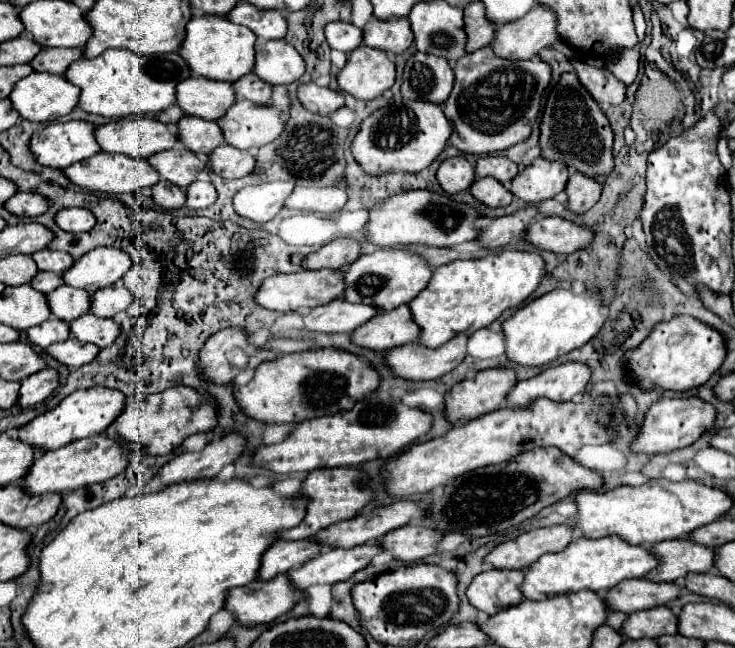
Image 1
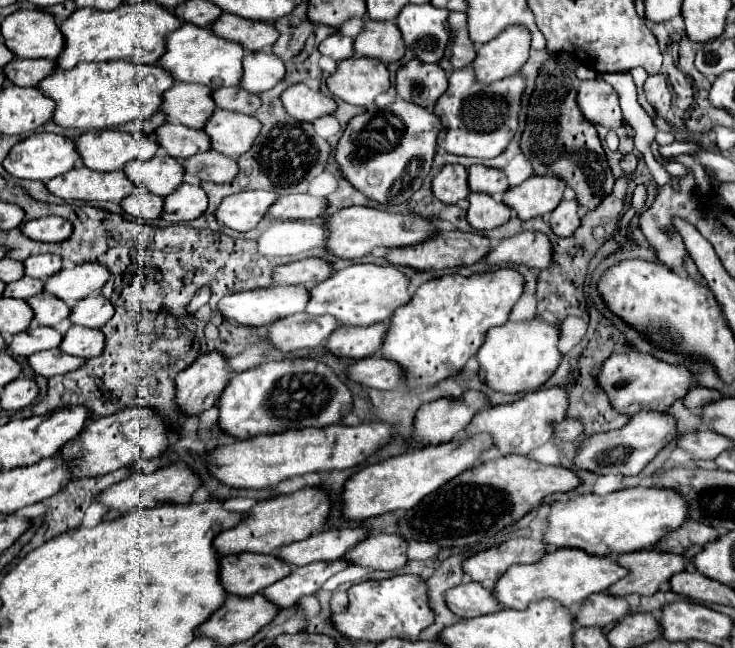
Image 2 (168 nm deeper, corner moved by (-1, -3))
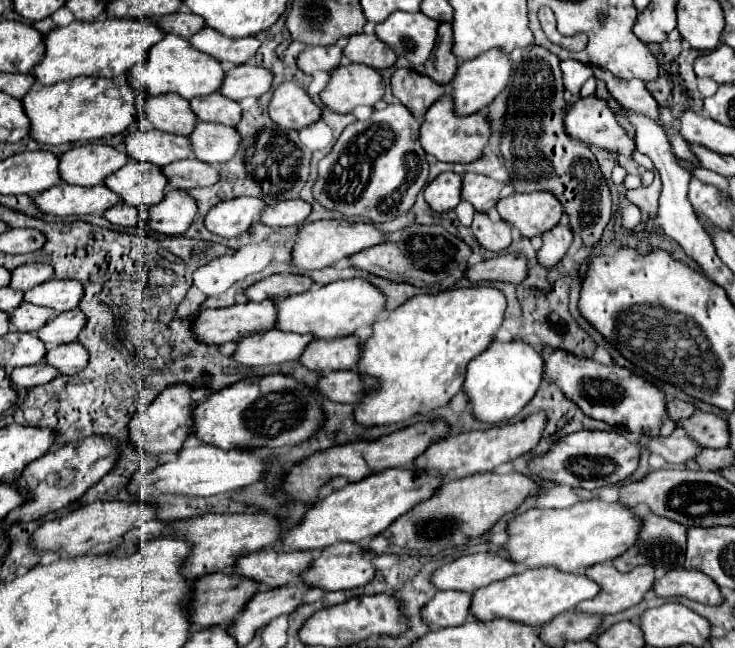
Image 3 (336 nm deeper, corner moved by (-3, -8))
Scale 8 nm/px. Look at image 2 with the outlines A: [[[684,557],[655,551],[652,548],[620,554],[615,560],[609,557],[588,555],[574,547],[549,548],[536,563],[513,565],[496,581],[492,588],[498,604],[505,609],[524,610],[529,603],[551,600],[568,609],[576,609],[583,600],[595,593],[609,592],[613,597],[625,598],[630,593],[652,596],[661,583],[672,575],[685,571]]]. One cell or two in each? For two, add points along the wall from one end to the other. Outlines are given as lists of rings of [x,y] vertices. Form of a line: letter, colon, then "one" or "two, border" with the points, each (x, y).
A: two, border (614, 561), (623, 566), (626, 573), (614, 582), (608, 590)

